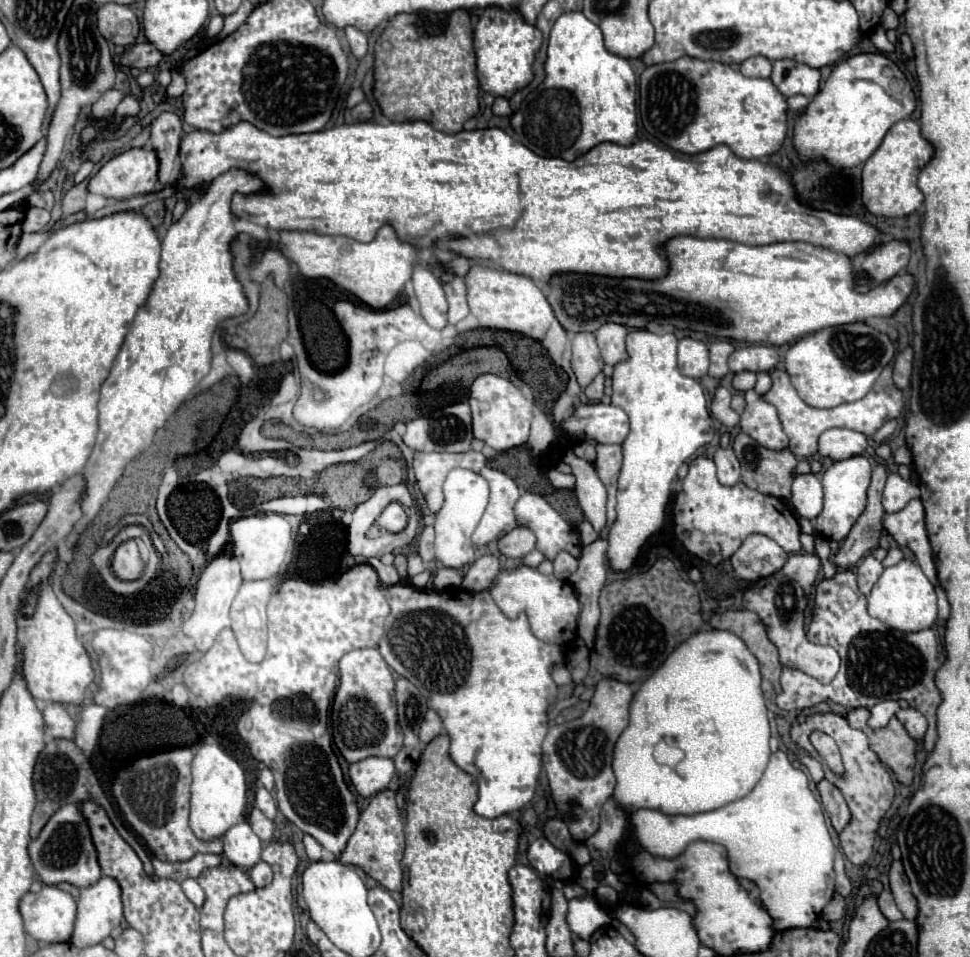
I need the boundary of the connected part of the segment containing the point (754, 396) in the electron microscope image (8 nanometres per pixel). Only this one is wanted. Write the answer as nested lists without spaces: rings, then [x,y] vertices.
[[[745,391],[745,411],[741,415],[741,429],[767,449],[785,449],[789,439],[779,421],[777,409],[757,391]]]

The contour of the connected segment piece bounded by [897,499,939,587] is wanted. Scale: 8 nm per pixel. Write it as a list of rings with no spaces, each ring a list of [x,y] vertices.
[[[913,499],[913,505],[905,507],[905,533],[897,533],[897,543],[901,547],[909,547],[915,553],[921,571],[929,577],[929,581],[935,587],[939,587],[935,563],[933,563],[933,551],[925,531],[925,513],[919,499]]]

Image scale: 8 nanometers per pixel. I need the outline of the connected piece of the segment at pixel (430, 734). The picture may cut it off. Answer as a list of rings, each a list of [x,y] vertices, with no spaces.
[[[429,709],[427,715],[425,715],[425,721],[423,721],[423,725],[421,725],[419,737],[421,737],[423,743],[429,743],[429,741],[435,739],[439,733],[443,733],[441,719],[439,719],[439,715],[437,715],[433,709]]]

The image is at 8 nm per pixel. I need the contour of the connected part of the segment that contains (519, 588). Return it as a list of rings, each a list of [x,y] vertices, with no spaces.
[[[521,565],[515,571],[501,571],[495,583],[491,585],[489,593],[507,617],[517,617],[521,611],[527,613],[531,631],[537,639],[553,645],[567,645],[575,639],[581,605],[569,581],[545,577],[537,569]]]

